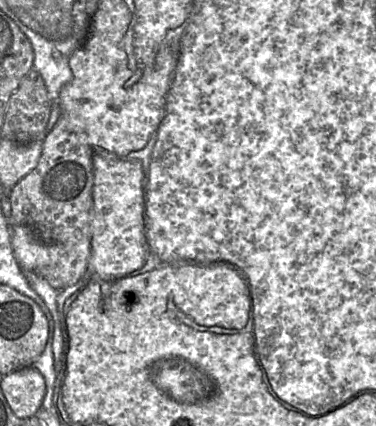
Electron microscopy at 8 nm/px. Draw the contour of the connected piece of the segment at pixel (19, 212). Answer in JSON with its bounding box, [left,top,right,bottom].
[9,116,93,290]

